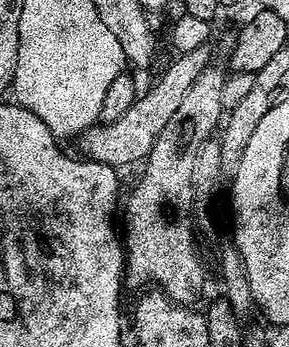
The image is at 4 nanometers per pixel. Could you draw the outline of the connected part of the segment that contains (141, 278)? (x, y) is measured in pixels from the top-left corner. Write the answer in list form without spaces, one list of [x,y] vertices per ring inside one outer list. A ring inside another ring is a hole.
[[[210,66],[207,70],[203,70],[203,74],[199,74],[199,78],[195,78],[195,82],[191,82],[191,90],[187,90],[187,95],[183,98],[183,103],[175,109],[175,114],[167,121],[167,126],[163,126],[163,131],[159,134],[159,138],[155,138],[155,146],[151,146],[149,155],[143,161],[143,167],[140,169],[141,177],[137,180],[137,185],[133,188],[133,193],[129,196],[129,201],[124,201],[123,212],[125,208],[125,232],[123,228],[123,247],[125,250],[125,271],[123,273],[123,280],[126,285],[129,284],[136,290],[144,289],[146,286],[156,286],[160,291],[164,292],[166,296],[170,296],[172,300],[176,300],[178,304],[188,305],[193,302],[193,299],[201,292],[201,287],[205,284],[205,274],[201,270],[201,260],[196,256],[197,248],[193,245],[193,232],[189,229],[189,220],[183,213],[177,212],[177,207],[181,204],[181,195],[184,197],[189,191],[189,183],[191,182],[191,169],[195,167],[195,157],[199,154],[199,146],[203,146],[205,140],[210,139],[211,133],[209,132],[218,127],[222,123],[223,113],[225,108],[223,106],[222,95],[223,86],[227,77],[227,72],[224,67],[217,68],[218,66]]]

